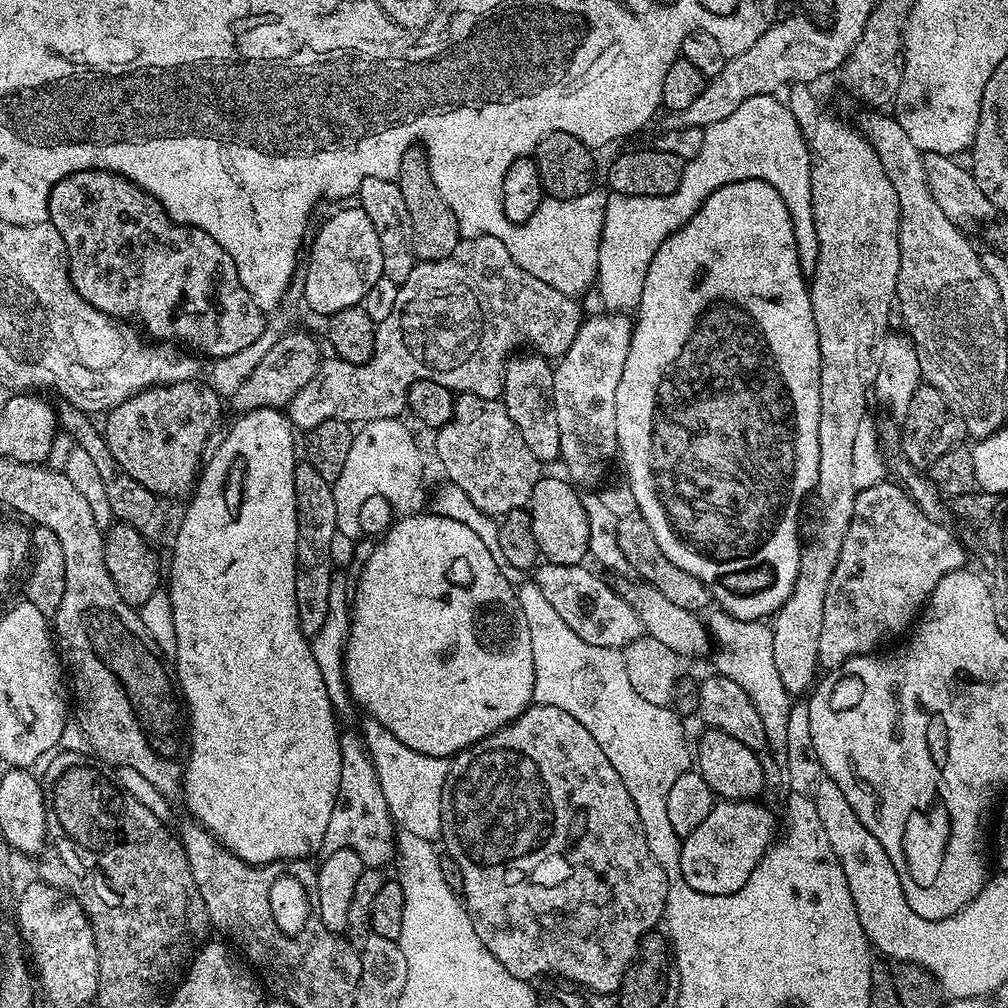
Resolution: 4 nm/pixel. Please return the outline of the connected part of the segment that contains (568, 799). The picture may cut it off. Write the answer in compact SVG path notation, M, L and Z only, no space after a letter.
M533 703L517 720L511 720L492 736L451 757L442 798L440 834L442 844L448 847L445 848L447 855L452 856L454 862L458 862L458 870L462 870L462 899L482 946L486 946L486 950L494 954L494 958L498 958L498 962L502 962L502 966L514 974L514 978L532 982L535 976L561 976L569 980L564 981L569 985L579 986L592 994L619 993L624 974L640 951L641 941L656 923L661 923L668 879L662 866L658 866L654 854L650 854L650 846L646 846L646 834L638 818L638 806L636 800L630 798L626 782L618 778L618 770L610 766L610 758L602 754L602 746L594 742L594 734L590 734L590 730L586 730L578 718L566 714L566 710L558 710L558 706Z

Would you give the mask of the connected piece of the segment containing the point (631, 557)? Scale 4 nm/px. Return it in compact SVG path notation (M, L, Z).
M629 510L628 513L623 513L619 517L617 538L618 547L628 563L629 569L632 572L636 571L640 575L637 577L649 587L658 590L658 594L662 594L662 598L674 602L674 606L678 606L682 610L697 614L703 613L713 603L711 594L702 582L698 582L698 578L694 578L692 574L686 574L686 570L682 570L682 566L674 566L674 562L670 562L670 558L666 558L666 554L662 554L662 546L658 546L654 534L650 531L650 526L646 523L646 518L642 518L639 512Z

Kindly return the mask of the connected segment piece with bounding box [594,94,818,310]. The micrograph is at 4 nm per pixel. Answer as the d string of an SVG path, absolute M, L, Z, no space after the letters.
M772 94L746 98L746 102L742 102L742 106L738 106L738 110L734 110L734 114L729 114L726 118L722 118L722 122L714 122L709 128L704 129L702 150L698 150L698 154L693 160L685 163L682 182L678 186L678 190L674 190L674 194L666 194L665 196L609 195L604 225L598 234L598 247L594 252L598 258L595 283L598 288L600 284L600 296L604 299L605 305L603 307L605 309L635 309L640 303L642 286L646 282L646 270L650 266L650 262L654 262L654 254L658 254L662 242L666 242L666 238L670 238L670 234L674 234L682 225L690 222L690 218L694 218L696 211L703 206L710 194L714 194L714 190L739 180L765 180L767 184L778 190L778 194L782 194L782 202L786 202L794 226L800 268L805 274L811 274L816 269L818 230L814 230L814 206L810 190L812 162L806 162L806 158L804 158L804 162L788 162L784 146L786 146L786 136L790 138L794 134L795 120L787 103L783 99L776 99L780 98Z

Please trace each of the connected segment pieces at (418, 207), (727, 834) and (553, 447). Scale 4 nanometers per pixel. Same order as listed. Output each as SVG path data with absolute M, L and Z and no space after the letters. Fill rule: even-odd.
M408 150L403 153L404 161L400 167L398 183L402 190L402 199L406 201L406 210L410 214L412 227L412 245L417 261L441 260L446 258L461 242L458 222L454 218L454 210L446 206L442 194L438 194L438 186L434 186L434 178L430 178L428 158L420 150Z
M759 799L726 800L713 803L710 814L679 845L680 869L686 886L702 894L725 896L742 890L750 874L767 854L778 835L778 816Z
M524 354L515 355L509 359L504 372L503 402L534 458L538 458L542 464L556 462L561 452L561 434L558 412L554 408L553 367L545 357L539 354L520 355Z

